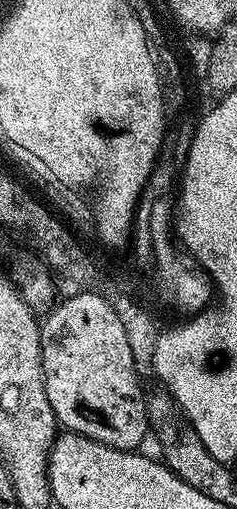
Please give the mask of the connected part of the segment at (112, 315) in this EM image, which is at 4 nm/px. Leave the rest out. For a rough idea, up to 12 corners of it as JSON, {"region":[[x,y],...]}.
{"region":[[75,291],[40,324],[63,429],[138,450],[147,393],[120,317]]}

